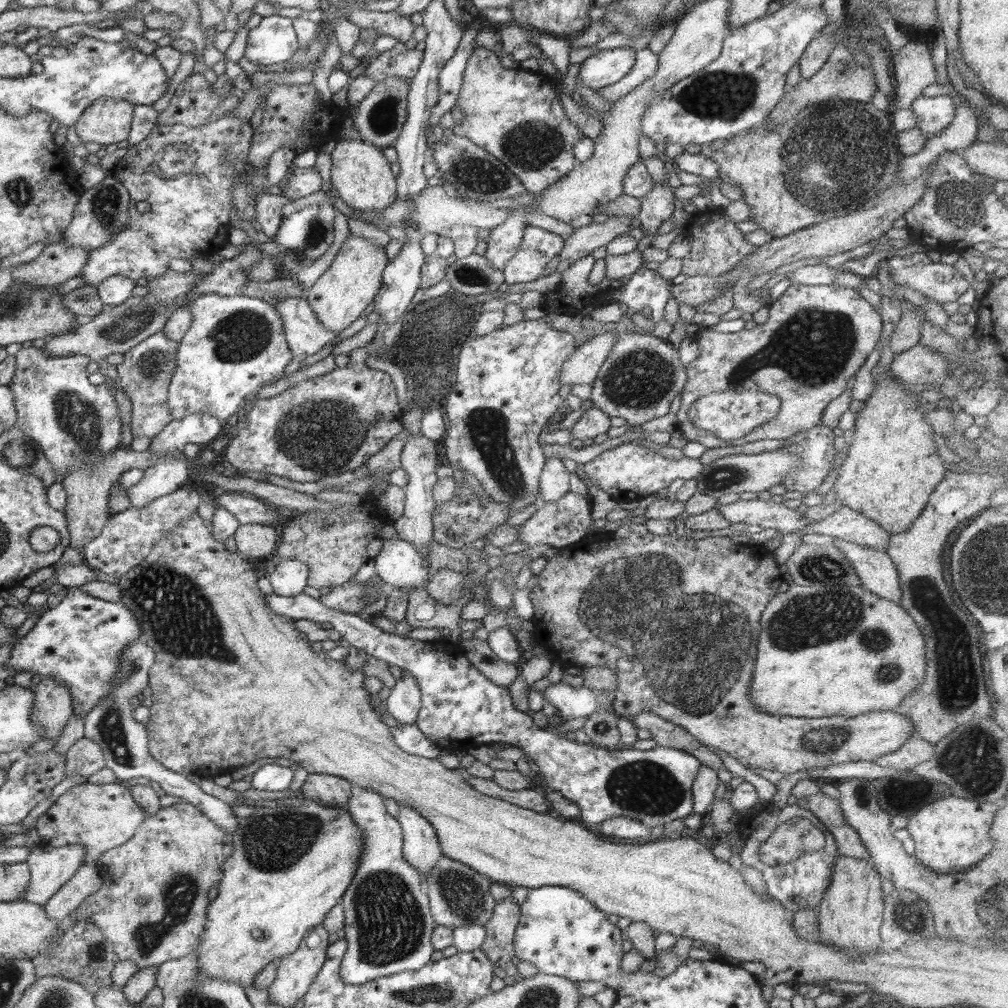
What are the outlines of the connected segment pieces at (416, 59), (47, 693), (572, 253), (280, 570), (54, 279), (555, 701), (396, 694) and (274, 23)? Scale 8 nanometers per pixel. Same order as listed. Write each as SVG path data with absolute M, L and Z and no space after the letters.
M398 41L392 49L372 58L365 74L369 74L376 82L389 76L411 80L422 61L423 50L408 49L405 43Z
M46 678L34 686L35 720L44 729L44 739L57 741L74 712L71 690Z
M610 216L605 223L593 223L577 229L565 240L560 252L560 259L570 259L576 263L579 259L589 256L596 248L607 246L617 236L628 234L632 217Z
M290 559L281 563L267 575L274 594L278 596L296 596L303 593L308 580L309 568L301 561Z
M62 240L46 245L37 259L14 268L11 279L32 287L56 287L81 276L89 259L86 249L72 247Z
M550 684L543 692L544 700L556 708L556 718L564 722L592 716L600 706L612 708L615 697L608 691L592 691L585 687L574 688L568 684Z
M402 671L402 678L391 688L383 704L388 714L399 724L415 725L416 716L421 708L421 693L412 673Z
M270 13L249 30L245 59L259 65L291 60L299 50L293 20Z

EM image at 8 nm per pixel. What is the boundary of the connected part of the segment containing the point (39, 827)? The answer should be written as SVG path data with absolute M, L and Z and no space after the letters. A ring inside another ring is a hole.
M114 782L108 784L82 783L72 786L62 795L56 798L55 802L42 814L35 823L36 832L38 832L42 846L52 845L54 848L72 846L73 844L83 844L86 848L86 859L83 864L96 863L104 852L111 848L116 848L126 844L131 836L134 836L147 819L147 810L135 800L131 795L131 789L123 782Z

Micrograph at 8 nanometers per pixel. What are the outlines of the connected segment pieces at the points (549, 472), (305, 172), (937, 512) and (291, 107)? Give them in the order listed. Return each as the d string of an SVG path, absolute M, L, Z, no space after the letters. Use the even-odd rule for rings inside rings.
M564 458L547 460L539 479L539 493L543 504L556 502L570 491L570 472L564 467Z
M292 164L278 187L282 188L282 196L294 201L320 191L322 177L315 168L298 167Z
M947 471L920 516L905 531L893 534L887 546L886 552L899 572L903 594L899 605L912 616L924 633L927 656L926 675L922 685L914 693L910 693L896 710L900 715L912 719L914 734L934 745L958 727L975 719L986 718L990 714L990 698L984 686L983 657L980 656L984 651L978 641L980 636L984 636L984 632L970 611L959 603L953 588L948 587L944 581L942 554L944 547L950 546L953 536L962 526L990 507L990 499L999 491L1000 484L1004 481L1001 474Z
M312 82L300 85L272 84L269 91L262 123L254 129L247 156L252 166L257 168L258 174L259 168L266 165L272 153L278 149L286 147L297 154L298 139L304 139L310 150L320 150L330 140L338 141L339 133L344 130L342 121L347 117L346 111L333 102L319 99L320 95ZM308 118L310 123L306 124Z

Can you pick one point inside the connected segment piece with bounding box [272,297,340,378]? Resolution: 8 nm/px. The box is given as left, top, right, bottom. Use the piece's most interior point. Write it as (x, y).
(305, 334)

